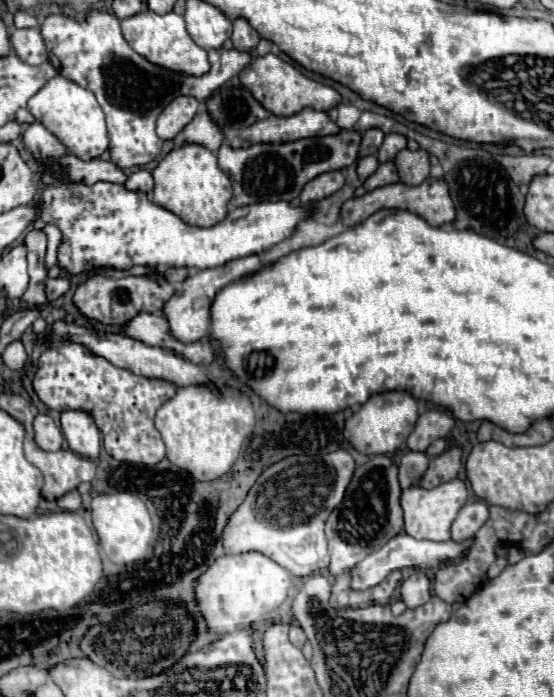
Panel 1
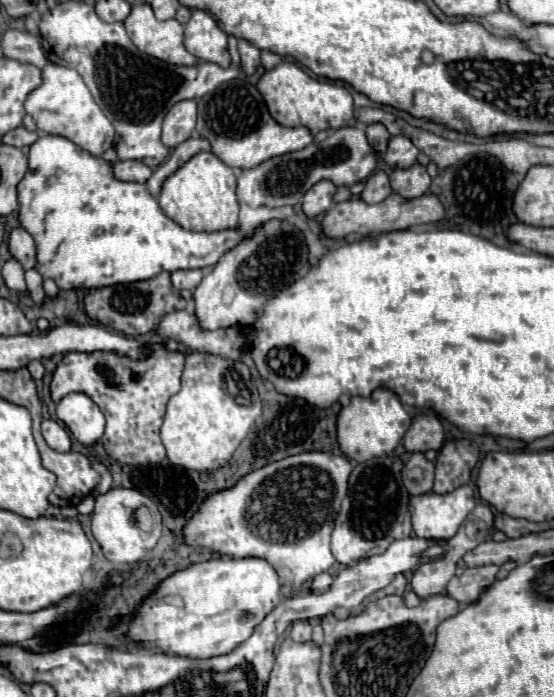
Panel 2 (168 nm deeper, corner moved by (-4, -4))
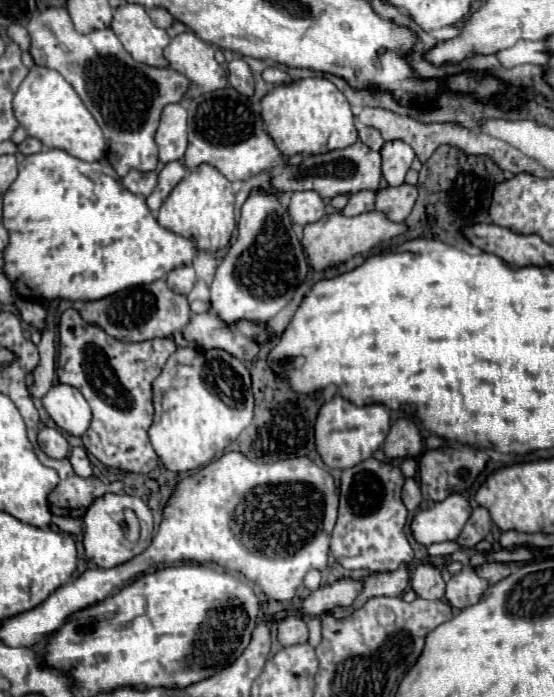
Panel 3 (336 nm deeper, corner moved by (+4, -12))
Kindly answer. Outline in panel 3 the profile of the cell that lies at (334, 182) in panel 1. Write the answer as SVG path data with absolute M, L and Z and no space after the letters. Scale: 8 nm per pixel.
M292 192L288 212L294 224L306 226L324 216L324 202L316 192Z

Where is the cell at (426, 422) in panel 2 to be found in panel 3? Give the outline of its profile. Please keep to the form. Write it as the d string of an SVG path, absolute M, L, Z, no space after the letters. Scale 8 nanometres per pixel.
M398 418L384 440L382 446L388 458L416 458L424 450L420 432L410 418Z

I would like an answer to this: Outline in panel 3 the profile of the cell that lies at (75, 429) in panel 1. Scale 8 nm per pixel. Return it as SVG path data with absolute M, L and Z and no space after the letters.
M54 384L42 404L58 428L66 430L72 436L82 436L90 424L90 406L84 396L68 384Z

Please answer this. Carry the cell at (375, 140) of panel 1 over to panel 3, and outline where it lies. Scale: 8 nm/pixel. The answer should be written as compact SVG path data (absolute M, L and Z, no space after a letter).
M364 126L364 128L358 132L358 136L360 136L360 140L362 140L364 144L368 144L372 150L380 150L382 144L384 144L384 140L382 140L382 136L380 136L380 132L378 132L376 128Z

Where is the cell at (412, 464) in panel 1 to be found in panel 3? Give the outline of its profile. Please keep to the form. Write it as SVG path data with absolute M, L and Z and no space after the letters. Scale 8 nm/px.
M408 478L408 480L404 482L402 502L404 502L404 506L406 506L410 512L414 512L414 510L420 506L420 502L422 502L422 496L420 496L420 486L418 486L418 482L416 482L414 478Z

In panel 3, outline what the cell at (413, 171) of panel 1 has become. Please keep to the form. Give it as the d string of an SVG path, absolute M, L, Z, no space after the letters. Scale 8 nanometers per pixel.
M388 186L376 194L376 210L384 212L390 222L404 222L416 202L416 186Z

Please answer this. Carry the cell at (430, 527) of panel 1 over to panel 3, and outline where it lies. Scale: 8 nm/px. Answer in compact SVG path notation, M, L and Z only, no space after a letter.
M452 494L442 502L436 502L432 508L422 510L412 520L414 538L430 546L434 542L456 540L468 522L472 508L462 494Z

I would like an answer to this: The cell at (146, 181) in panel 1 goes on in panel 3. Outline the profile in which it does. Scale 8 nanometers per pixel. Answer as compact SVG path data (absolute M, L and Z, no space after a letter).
M172 162L172 164L166 164L158 176L158 186L156 186L156 192L152 192L152 196L146 198L146 204L152 212L158 212L162 202L170 196L170 192L174 190L174 186L184 178L186 174L186 166L182 162Z

